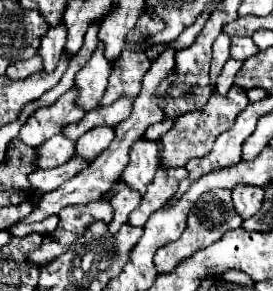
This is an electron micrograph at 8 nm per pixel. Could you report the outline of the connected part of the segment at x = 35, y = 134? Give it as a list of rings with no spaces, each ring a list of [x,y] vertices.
[[[74,85],[50,107],[36,109],[36,113],[32,113],[32,117],[28,117],[28,121],[22,125],[18,139],[30,147],[38,147],[60,133],[64,125],[80,121],[84,117],[84,109],[80,109],[80,105],[76,107],[76,95],[78,89]]]

